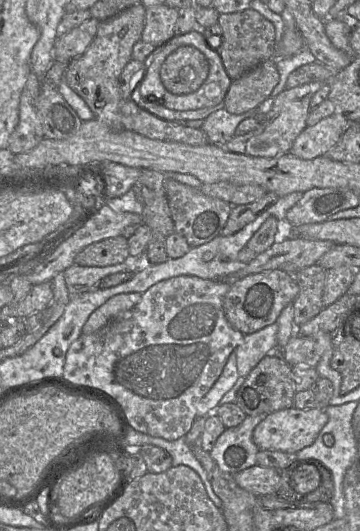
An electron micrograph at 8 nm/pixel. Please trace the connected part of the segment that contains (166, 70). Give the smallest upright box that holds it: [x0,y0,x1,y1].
[161,47,208,95]

